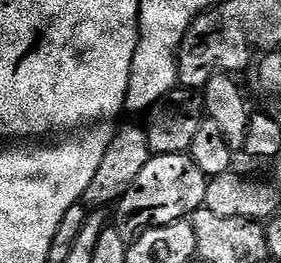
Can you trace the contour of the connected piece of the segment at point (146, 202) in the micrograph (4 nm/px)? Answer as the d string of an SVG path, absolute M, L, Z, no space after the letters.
M188 153L150 156L147 167L139 171L139 179L135 179L135 183L131 183L128 191L116 202L116 228L125 235L136 235L156 225L186 220L195 210L204 206L209 180L203 171L199 171L199 167L195 167Z

